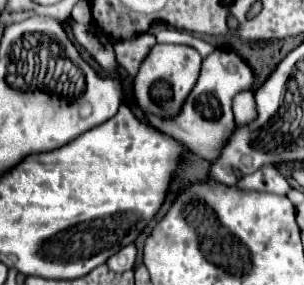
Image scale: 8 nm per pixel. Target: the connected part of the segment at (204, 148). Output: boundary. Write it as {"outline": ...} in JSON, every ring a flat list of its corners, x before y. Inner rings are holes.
{"outline":[[215,49,209,57,203,59,199,81,189,93,179,117,169,123,155,121,155,117,147,117,147,119,151,121,155,129,175,137,201,159,215,163,235,131,235,121,233,121,233,111,231,111,233,97,241,91,253,89,253,83,255,83,255,75,251,67,237,53,227,51,227,49]]}

